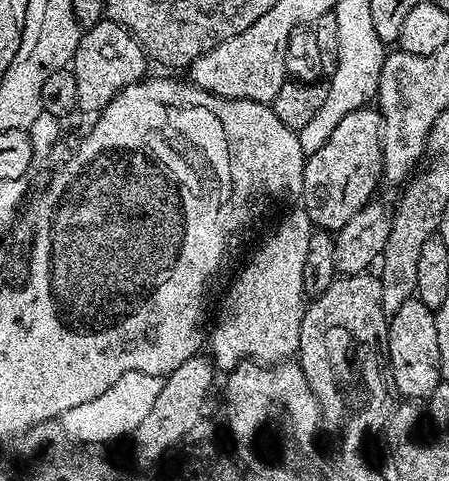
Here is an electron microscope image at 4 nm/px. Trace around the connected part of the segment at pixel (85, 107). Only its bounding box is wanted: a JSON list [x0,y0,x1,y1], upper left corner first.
[71,18,147,113]

